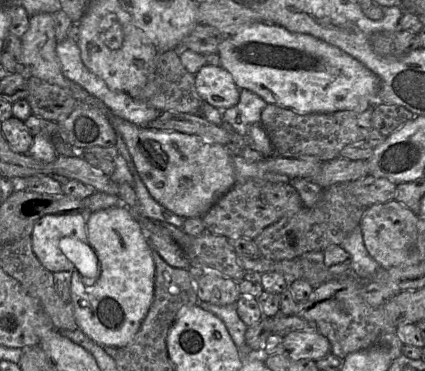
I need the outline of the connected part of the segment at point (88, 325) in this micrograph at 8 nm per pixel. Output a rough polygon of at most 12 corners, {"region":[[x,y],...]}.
{"region":[[127,207],[90,212],[95,266],[71,272],[78,328],[121,348],[154,298],[155,264]]}

